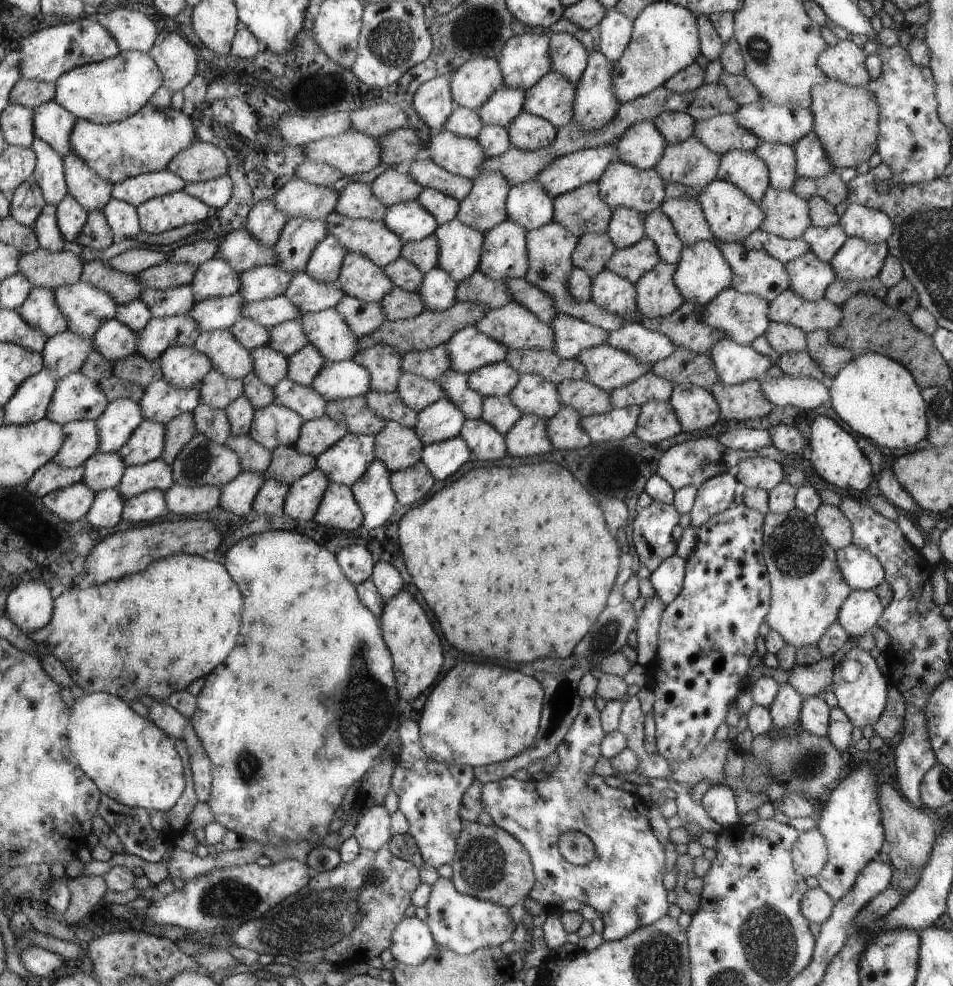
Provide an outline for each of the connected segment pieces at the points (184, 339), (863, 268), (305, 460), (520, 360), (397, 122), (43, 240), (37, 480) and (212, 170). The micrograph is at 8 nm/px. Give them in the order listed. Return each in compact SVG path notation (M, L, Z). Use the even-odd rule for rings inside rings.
M186 314L161 319L151 317L147 327L138 334L136 354L150 362L158 362L163 352L169 348L192 347L202 330L198 328L196 321Z
M850 237L829 260L836 279L859 281L877 277L889 255L888 245Z
M279 446L271 452L271 466L263 474L265 479L276 479L290 486L315 469L315 458L300 454L294 446Z
M512 349L504 362L516 369L520 378L525 374L538 375L555 385L563 380L587 378L584 363L576 359L563 359L552 349Z
M384 101L370 108L360 108L350 112L350 131L371 134L373 137L380 138L394 130L406 127L408 117L410 113Z
M46 203L32 226L38 238L39 247L51 253L59 253L64 248L65 241L57 225L56 211L56 206Z
M52 460L35 472L34 477L26 484L25 489L32 496L42 498L55 490L79 483L82 481L82 475L83 465L73 469L65 469Z
M196 139L190 147L180 151L166 169L186 183L199 183L226 175L229 162L220 147Z

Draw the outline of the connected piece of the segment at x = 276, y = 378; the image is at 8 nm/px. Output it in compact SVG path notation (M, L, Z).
M268 344L251 352L254 356L253 374L256 374L262 384L274 388L286 376L288 359Z

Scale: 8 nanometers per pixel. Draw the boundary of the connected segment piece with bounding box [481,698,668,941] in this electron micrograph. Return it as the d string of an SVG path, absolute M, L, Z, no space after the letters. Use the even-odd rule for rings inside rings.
M583 699L579 713L573 719L574 722L569 726L564 740L555 748L559 764L548 778L536 782L506 777L486 783L483 785L481 803L484 811L492 816L496 826L518 838L530 854L535 886L531 888L529 897L544 906L544 909L559 907L570 898L591 906L603 920L604 930L601 935L604 940L617 941L666 916L668 900L662 884L666 874L666 856L662 843L656 838L650 821L646 818L646 802L642 802L636 793L611 787L605 777L593 771L601 757L603 739L606 738L602 712L596 709L594 700ZM567 832L585 834L594 843L595 855L588 864L573 865L562 856L559 838Z

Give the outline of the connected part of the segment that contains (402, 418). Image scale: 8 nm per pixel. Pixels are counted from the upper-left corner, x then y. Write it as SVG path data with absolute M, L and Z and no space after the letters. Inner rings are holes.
M369 390L364 397L366 406L386 422L394 421L409 429L416 426L418 413L408 408L396 391L379 393Z

